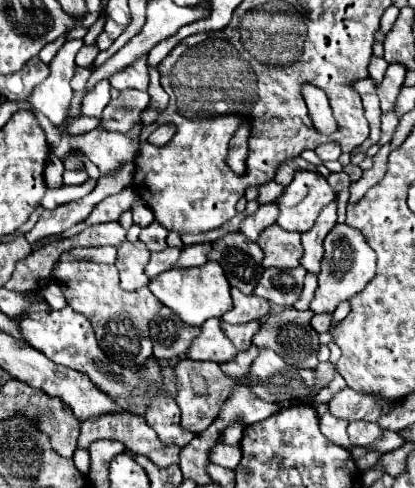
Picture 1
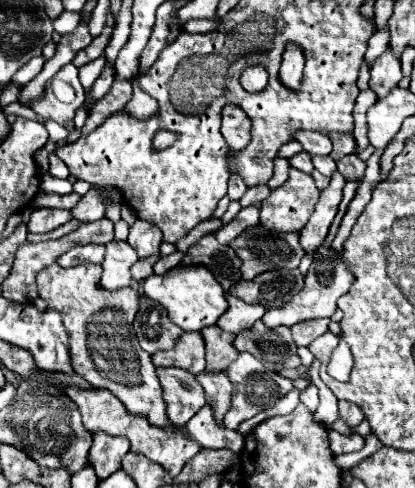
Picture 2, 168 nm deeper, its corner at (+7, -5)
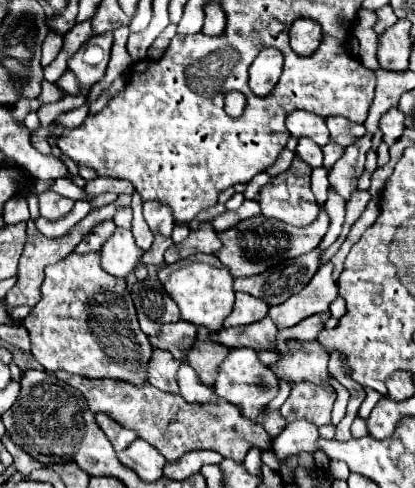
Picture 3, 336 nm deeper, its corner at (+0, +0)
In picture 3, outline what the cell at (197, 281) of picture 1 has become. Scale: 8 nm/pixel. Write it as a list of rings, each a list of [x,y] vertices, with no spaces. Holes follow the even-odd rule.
[[[196,254],[181,259],[179,263],[165,265],[159,269],[159,281],[163,283],[165,291],[177,303],[181,311],[181,319],[191,321],[195,325],[205,325],[211,331],[219,331],[223,327],[225,317],[231,313],[235,291],[233,291],[233,277],[229,271],[213,254]]]

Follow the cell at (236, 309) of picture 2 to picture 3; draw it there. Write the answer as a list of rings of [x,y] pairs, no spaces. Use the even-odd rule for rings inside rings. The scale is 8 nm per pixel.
[[[237,293],[235,309],[225,319],[225,327],[237,327],[237,325],[249,325],[259,319],[263,319],[269,311],[269,305],[261,299],[255,299],[247,293]]]

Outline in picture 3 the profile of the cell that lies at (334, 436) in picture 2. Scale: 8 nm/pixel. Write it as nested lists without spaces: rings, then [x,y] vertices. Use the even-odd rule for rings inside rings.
[[[295,421],[287,425],[281,435],[273,439],[273,451],[279,461],[285,461],[291,455],[299,453],[315,453],[317,451],[317,441],[319,441],[319,431],[315,425],[307,421]]]

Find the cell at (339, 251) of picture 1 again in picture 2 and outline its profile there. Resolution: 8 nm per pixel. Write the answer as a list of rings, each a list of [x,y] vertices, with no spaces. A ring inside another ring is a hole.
[[[320,246],[308,268],[304,288],[296,296],[292,296],[292,300],[288,304],[284,304],[284,308],[268,310],[262,320],[264,320],[264,324],[268,324],[268,328],[278,328],[278,326],[290,328],[296,322],[304,322],[304,320],[312,320],[312,318],[328,318],[336,310],[336,300],[350,290],[352,278],[354,276],[350,274],[350,268],[342,262],[342,258],[332,248]]]

